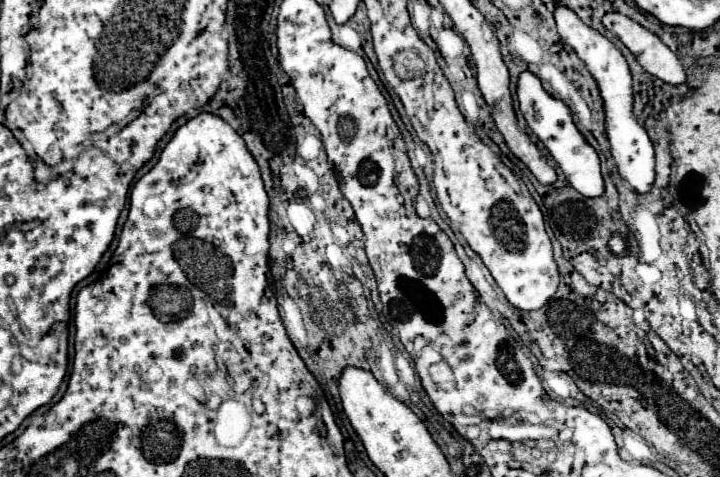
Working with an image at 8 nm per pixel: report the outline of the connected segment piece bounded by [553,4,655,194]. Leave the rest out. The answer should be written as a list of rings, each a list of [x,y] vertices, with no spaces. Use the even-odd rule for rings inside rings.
[[[557,4],[555,6],[555,22],[557,22],[557,30],[559,36],[565,44],[569,44],[577,56],[585,62],[587,70],[591,72],[591,76],[597,80],[601,96],[603,96],[603,108],[605,108],[605,134],[609,138],[609,146],[611,146],[611,156],[617,162],[619,174],[631,184],[631,188],[637,194],[647,194],[653,188],[655,182],[655,154],[653,154],[653,144],[645,132],[643,126],[639,126],[639,122],[635,120],[633,114],[633,88],[631,88],[631,72],[629,66],[621,54],[621,50],[603,34],[599,34],[597,30],[593,30],[591,26],[583,24],[579,20],[579,16],[567,8]]]

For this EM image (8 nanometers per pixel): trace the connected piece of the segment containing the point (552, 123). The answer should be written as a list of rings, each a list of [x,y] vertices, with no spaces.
[[[525,70],[519,74],[519,82],[517,82],[517,100],[519,100],[519,110],[525,116],[529,128],[533,130],[533,134],[545,144],[545,148],[549,150],[549,154],[553,156],[553,160],[561,166],[561,170],[565,172],[569,184],[585,198],[597,198],[603,196],[605,192],[605,182],[601,178],[601,168],[599,168],[599,156],[595,152],[595,148],[583,138],[583,134],[577,130],[577,126],[573,124],[573,116],[569,106],[559,100],[553,98],[541,84],[541,80]]]

